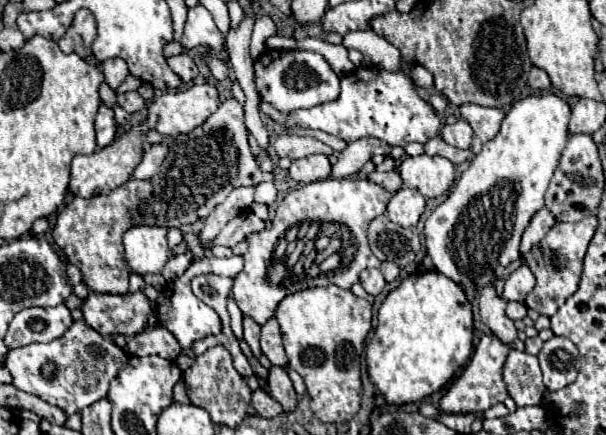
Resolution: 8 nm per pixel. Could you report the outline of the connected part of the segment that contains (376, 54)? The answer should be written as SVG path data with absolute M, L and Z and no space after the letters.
M372 29L370 31L350 31L344 35L346 49L358 49L364 55L366 67L382 67L386 71L400 71L400 51L390 45L386 39L378 37Z

